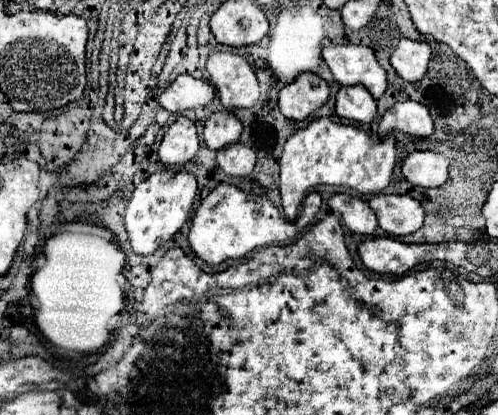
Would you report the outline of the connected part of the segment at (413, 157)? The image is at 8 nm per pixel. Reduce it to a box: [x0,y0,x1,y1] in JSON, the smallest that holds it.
[402,151,448,187]

